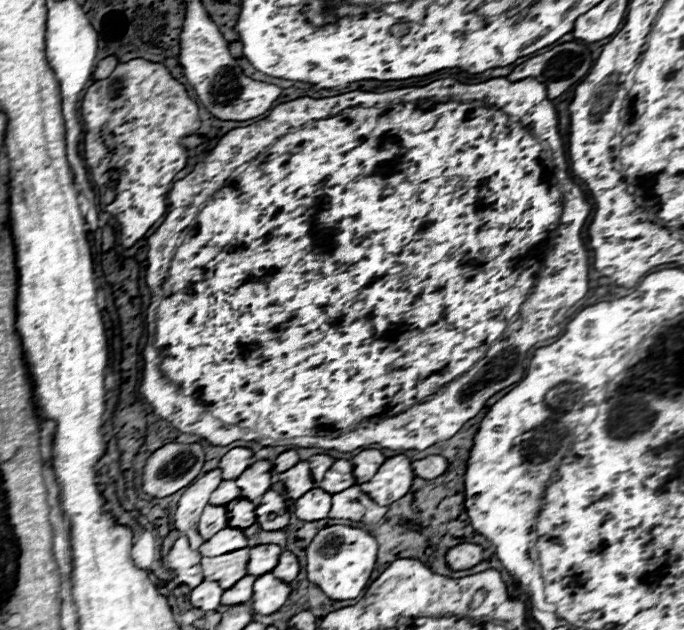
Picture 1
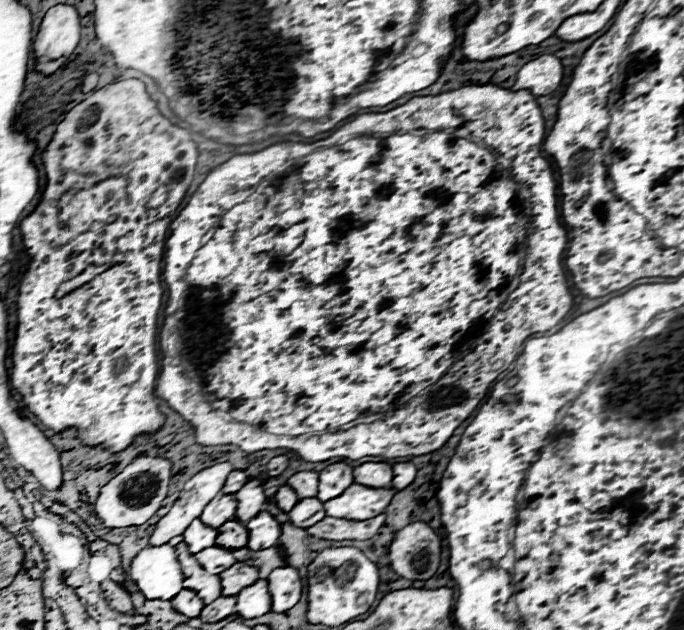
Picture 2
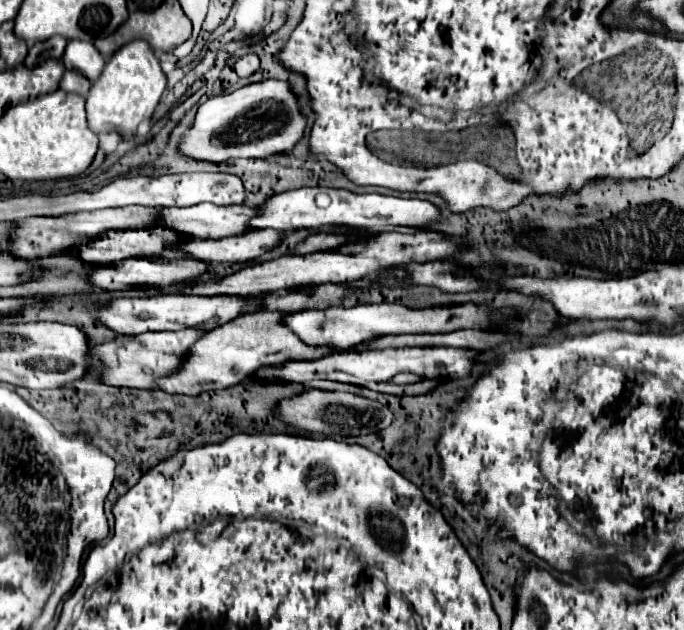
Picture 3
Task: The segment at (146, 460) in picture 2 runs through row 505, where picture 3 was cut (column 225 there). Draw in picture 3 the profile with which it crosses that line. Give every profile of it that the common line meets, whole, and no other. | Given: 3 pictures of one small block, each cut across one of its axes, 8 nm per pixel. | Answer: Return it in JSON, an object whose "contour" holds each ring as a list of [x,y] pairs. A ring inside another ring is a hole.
{"contour":[[[266,80],[248,84],[232,94],[208,98],[194,118],[194,124],[180,138],[180,154],[192,160],[222,164],[238,158],[270,158],[294,148],[302,138],[306,120],[298,112],[294,94],[286,82]]]}

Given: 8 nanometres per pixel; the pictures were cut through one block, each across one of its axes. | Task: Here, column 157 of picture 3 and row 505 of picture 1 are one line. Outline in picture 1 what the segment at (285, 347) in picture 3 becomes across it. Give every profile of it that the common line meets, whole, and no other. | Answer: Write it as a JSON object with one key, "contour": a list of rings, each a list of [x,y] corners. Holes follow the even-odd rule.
{"contour":[[[400,454],[388,458],[382,464],[382,468],[378,468],[378,472],[360,486],[372,500],[376,500],[376,504],[390,506],[410,490],[412,480],[414,480],[412,460]]]}

